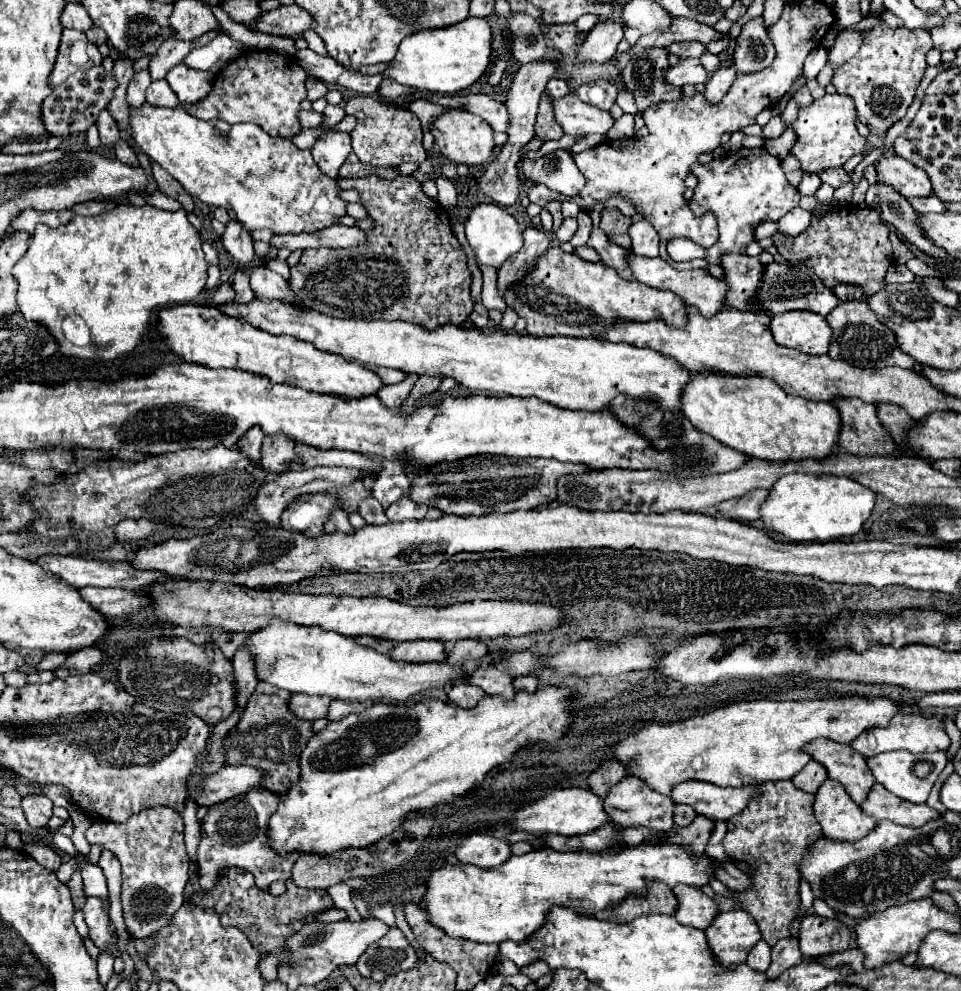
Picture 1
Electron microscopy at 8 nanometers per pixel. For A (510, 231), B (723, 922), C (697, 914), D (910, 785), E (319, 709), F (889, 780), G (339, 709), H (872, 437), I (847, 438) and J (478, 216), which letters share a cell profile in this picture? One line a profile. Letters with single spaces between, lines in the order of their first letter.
A J
B
C
D F
E
G
H I

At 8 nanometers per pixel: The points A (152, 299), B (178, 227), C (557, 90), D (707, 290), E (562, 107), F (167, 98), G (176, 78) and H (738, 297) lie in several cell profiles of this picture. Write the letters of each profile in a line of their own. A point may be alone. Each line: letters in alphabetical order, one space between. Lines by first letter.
A B
C
D
E
F
G
H

